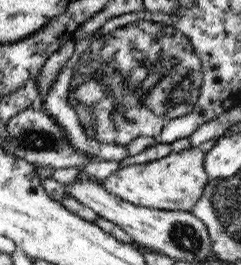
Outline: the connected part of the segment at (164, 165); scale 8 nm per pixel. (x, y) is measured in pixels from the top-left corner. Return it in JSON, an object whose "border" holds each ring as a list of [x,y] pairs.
{"border":[[[189,148],[167,155],[145,164],[131,164],[117,168],[103,179],[102,186],[119,199],[160,210],[189,211],[197,198],[204,193],[209,177],[203,167],[204,153],[199,148]]]}

